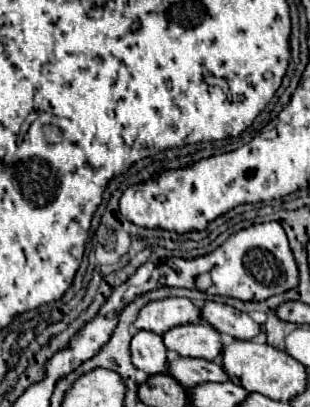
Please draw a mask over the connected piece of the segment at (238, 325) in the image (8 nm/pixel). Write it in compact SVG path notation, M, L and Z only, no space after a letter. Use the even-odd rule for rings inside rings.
M206 301L202 317L220 333L226 333L240 341L250 341L262 333L262 325L256 323L248 313L242 313L230 305Z

